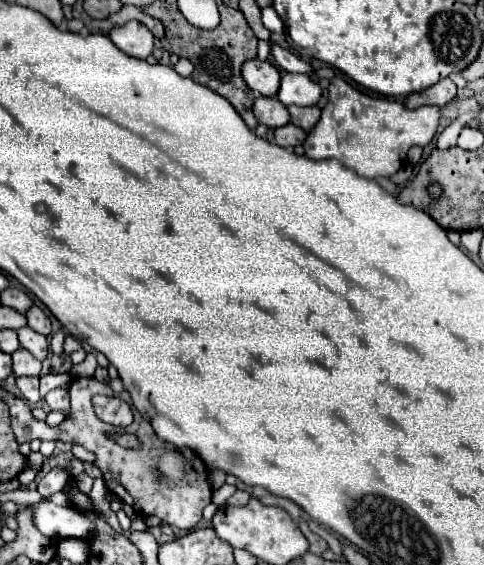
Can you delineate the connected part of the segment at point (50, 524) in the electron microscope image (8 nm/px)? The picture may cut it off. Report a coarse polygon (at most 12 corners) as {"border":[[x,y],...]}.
{"border":[[35,505],[35,525],[53,539],[85,539],[95,523],[73,507]]}

